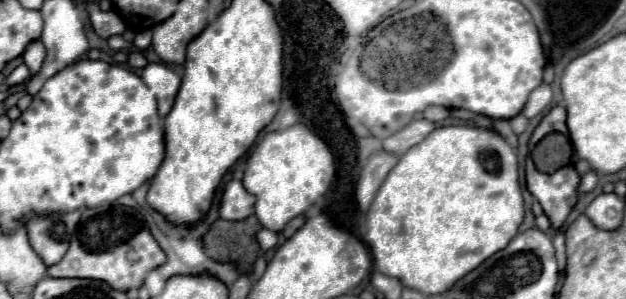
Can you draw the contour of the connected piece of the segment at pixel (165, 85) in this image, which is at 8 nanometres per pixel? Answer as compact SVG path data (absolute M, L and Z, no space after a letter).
M147 64L143 68L141 74L143 82L149 86L149 90L155 94L157 98L157 106L159 106L159 116L167 116L169 110L173 108L177 90L181 86L181 76L177 72L173 72L169 66L165 64Z

